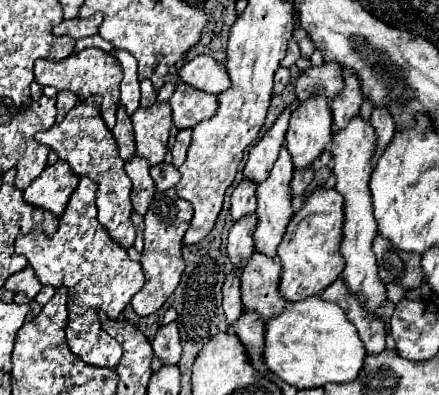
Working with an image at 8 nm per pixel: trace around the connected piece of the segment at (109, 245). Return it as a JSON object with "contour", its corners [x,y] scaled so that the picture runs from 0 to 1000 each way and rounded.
{"contour":[[[182,451],[178,476],[164,486],[146,542],[137,547],[132,582],[118,603],[100,587],[68,587],[41,597],[36,643],[50,643],[77,678],[82,704],[100,724],[155,729],[155,820],[150,861],[164,891],[205,927],[264,932],[278,906],[278,881],[255,851],[246,851],[228,810],[214,800],[219,785],[237,785],[251,805],[269,805],[292,775],[301,749],[328,724],[328,684],[319,663],[301,663],[282,628],[255,613],[241,577],[219,557],[219,466],[205,451]]]}

